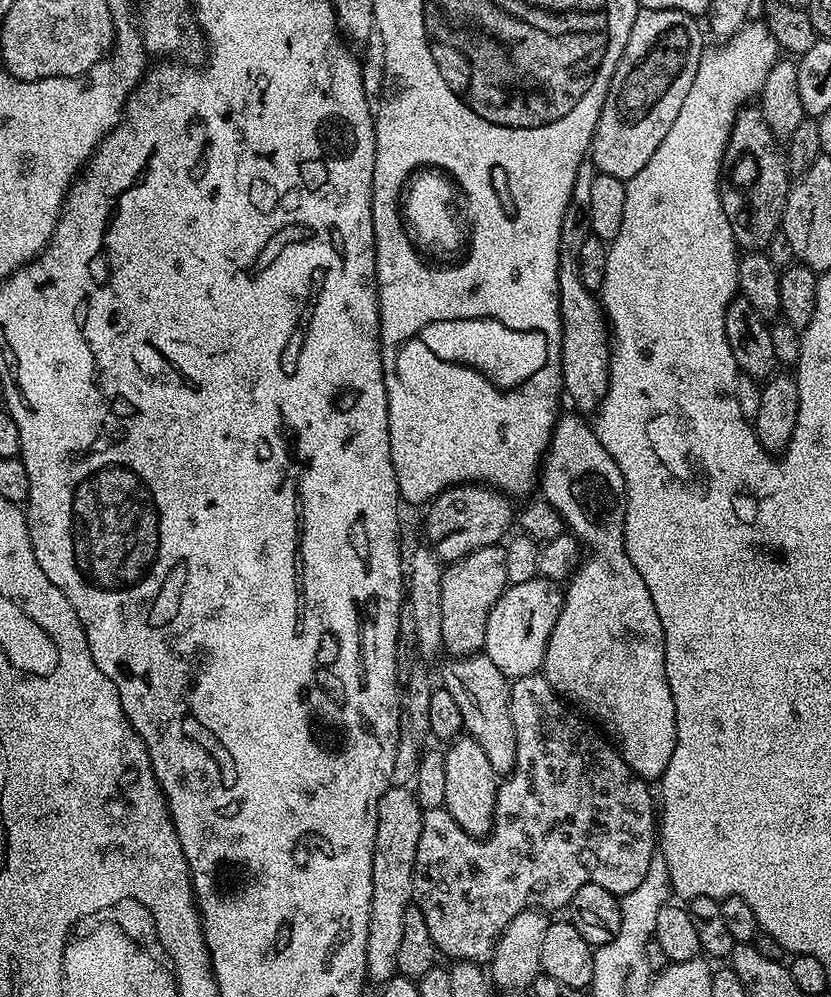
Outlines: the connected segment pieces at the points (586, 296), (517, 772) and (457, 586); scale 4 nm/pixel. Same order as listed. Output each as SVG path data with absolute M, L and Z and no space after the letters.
M586 158L578 166L570 202L562 218L562 234L558 242L558 302L560 303L560 321L562 322L562 378L563 391L572 399L577 413L595 413L608 392L610 362L612 361L612 338L608 318L597 297L582 282L578 274L578 258L582 254L582 245L590 235L590 185L596 177L596 163Z
M543 674L515 677L511 681L511 686L510 718L516 727L516 764L512 768L511 775L501 779L496 789L496 813L492 819L492 831L488 833L486 838L466 834L466 830L462 830L462 826L458 826L458 822L454 822L454 818L445 807L427 809L422 818L422 838L418 838L418 854L414 858L412 898L415 907L422 910L422 918L426 918L426 926L430 930L430 938L434 938L437 953L441 957L449 956L449 961L452 962L457 960L487 961L496 948L502 930L506 930L510 918L523 912L529 905L540 906L543 900L545 909L567 909L572 903L574 894L578 894L578 890L583 884L597 884L621 898L641 885L646 870L650 867L651 856L658 849L658 816L654 811L654 792L653 789L652 792L648 789L651 787L645 780L632 773L630 766L626 766L626 762L620 757L619 752L603 735L600 735L601 737L595 736L579 720L581 717L553 690Z
M491 544L485 548L480 548L476 552L466 554L466 558L451 561L450 566L445 567L444 577L442 578L442 638L444 639L443 651L447 653L449 657L459 658L461 656L474 656L477 655L478 650L483 649L485 619L488 617L490 610L492 609L492 601L498 599L502 591L502 586L507 584L508 579L506 578L506 554L502 550L500 544Z

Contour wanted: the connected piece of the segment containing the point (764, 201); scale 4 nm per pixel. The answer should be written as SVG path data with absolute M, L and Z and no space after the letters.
M745 106L736 116L732 138L724 153L724 168L726 171L720 182L720 201L730 222L732 237L741 249L767 249L784 222L790 173L785 149L770 126L766 126L766 118L759 106Z

